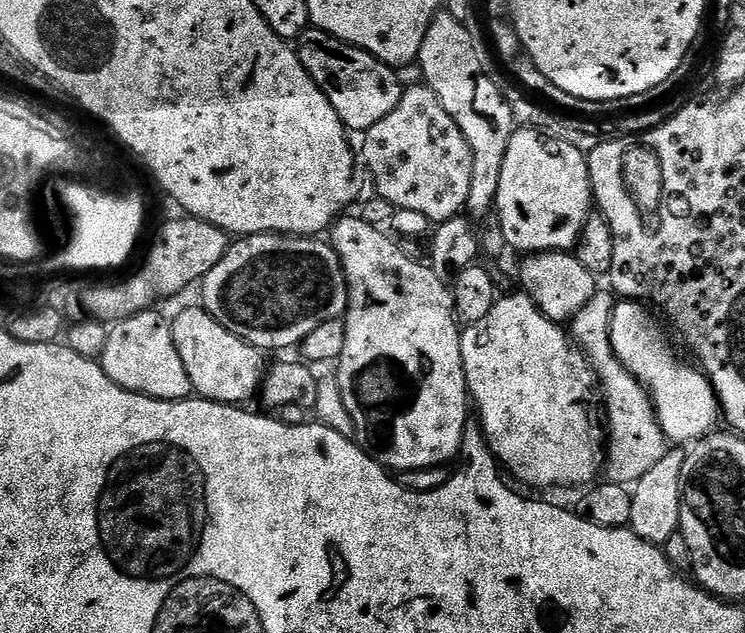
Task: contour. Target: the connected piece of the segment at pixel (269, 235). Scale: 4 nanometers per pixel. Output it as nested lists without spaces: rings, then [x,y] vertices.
[[[263,232],[257,236],[242,236],[235,242],[229,243],[226,254],[210,270],[202,281],[204,287],[204,300],[202,306],[213,316],[222,326],[226,326],[232,332],[238,334],[244,340],[249,340],[256,348],[269,350],[268,348],[292,348],[300,346],[305,338],[324,322],[331,319],[341,318],[348,311],[348,279],[344,277],[344,267],[340,265],[340,255],[332,249],[331,243],[327,239],[314,236],[282,236],[278,232]]]

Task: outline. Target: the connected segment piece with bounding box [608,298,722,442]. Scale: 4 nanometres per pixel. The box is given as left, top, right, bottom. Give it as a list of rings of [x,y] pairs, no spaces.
[[[629,298],[613,303],[608,335],[612,339],[612,352],[638,383],[648,389],[656,409],[657,422],[667,439],[672,442],[695,442],[717,427],[716,419],[721,419],[722,416],[720,402],[708,377],[695,363],[687,364],[680,360],[679,354],[672,349],[672,344],[664,333],[665,325],[660,325],[644,308],[647,307],[641,301]]]

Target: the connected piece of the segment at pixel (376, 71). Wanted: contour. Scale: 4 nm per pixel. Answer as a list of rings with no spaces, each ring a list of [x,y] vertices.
[[[309,26],[298,38],[298,55],[313,82],[321,88],[345,129],[357,134],[382,122],[402,98],[405,87],[399,82],[397,69],[384,64],[364,48],[356,48],[328,32]]]

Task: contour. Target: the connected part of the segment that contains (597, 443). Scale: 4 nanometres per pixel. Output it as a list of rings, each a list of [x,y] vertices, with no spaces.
[[[523,291],[516,292],[513,296],[501,295],[497,299],[496,305],[478,322],[467,325],[463,329],[460,338],[460,349],[462,350],[462,362],[464,363],[464,373],[468,383],[468,395],[471,403],[480,411],[478,422],[484,429],[484,437],[488,439],[488,447],[495,454],[497,461],[506,469],[509,477],[517,476],[524,484],[529,484],[532,488],[542,488],[549,490],[553,487],[576,487],[579,484],[591,485],[593,481],[601,475],[606,461],[606,432],[603,428],[592,421],[592,395],[598,392],[598,381],[595,370],[589,364],[589,359],[583,351],[574,343],[571,335],[564,332],[557,321],[552,320],[536,305],[535,300]]]

